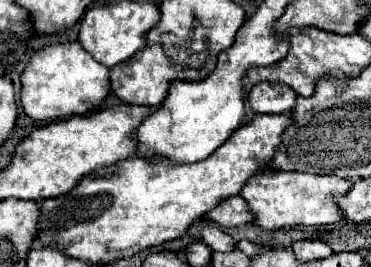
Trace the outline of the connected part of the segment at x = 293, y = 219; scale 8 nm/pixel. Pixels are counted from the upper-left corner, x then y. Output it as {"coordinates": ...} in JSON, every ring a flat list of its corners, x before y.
{"coordinates":[[263,172,251,176,241,196,247,200,251,212,255,212,255,224,271,230,283,226,319,226,333,224,343,220,343,212,335,202,337,196,343,196,351,190,353,180,345,180,339,176,319,176,307,172]]}

